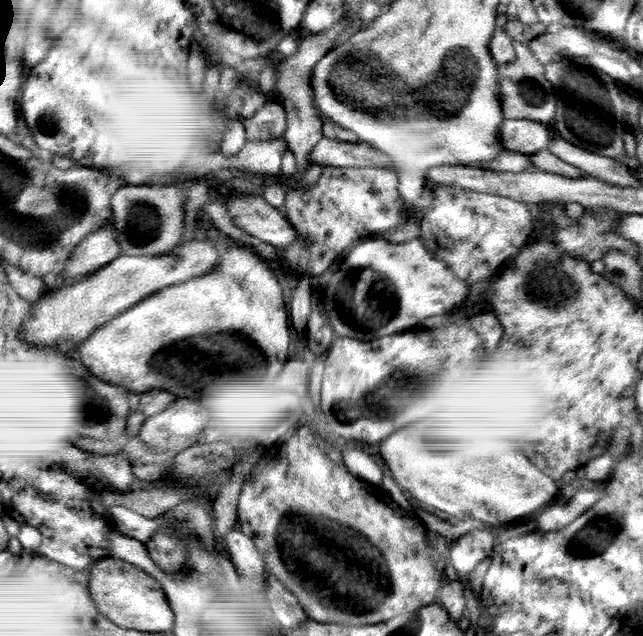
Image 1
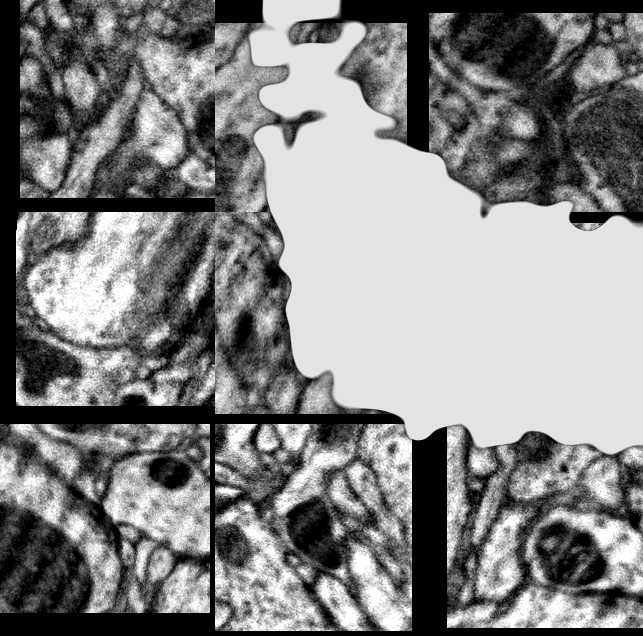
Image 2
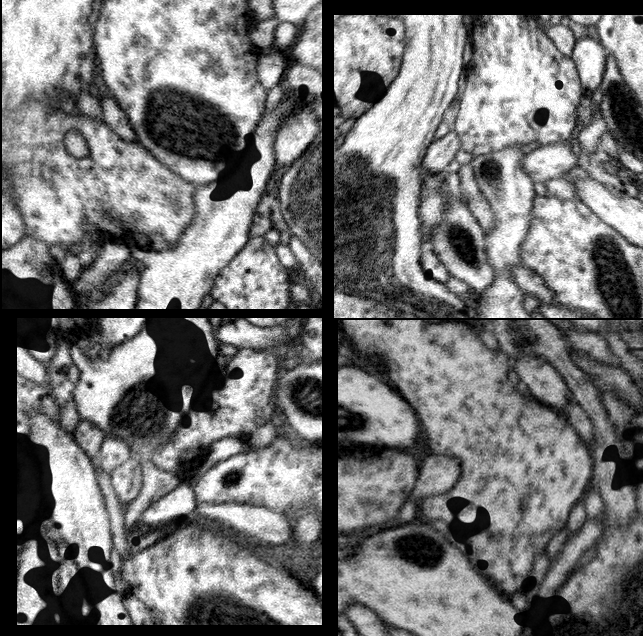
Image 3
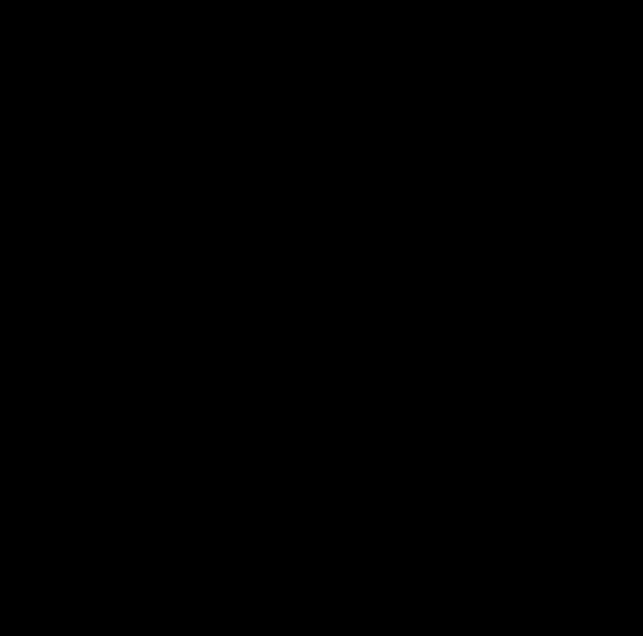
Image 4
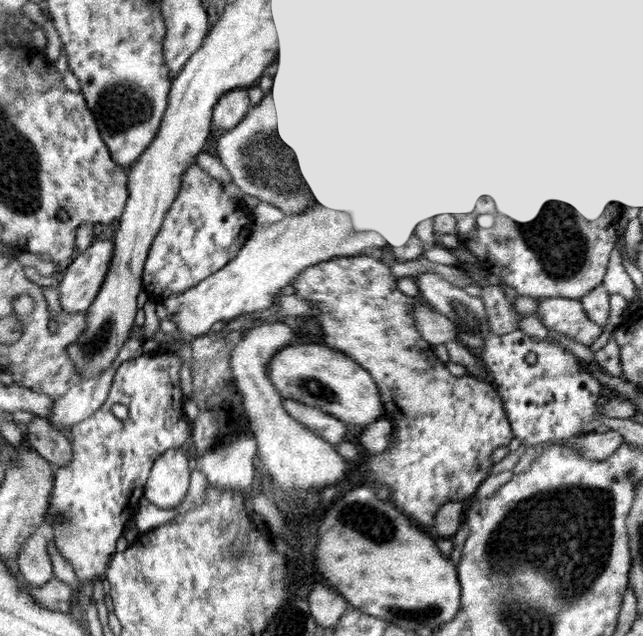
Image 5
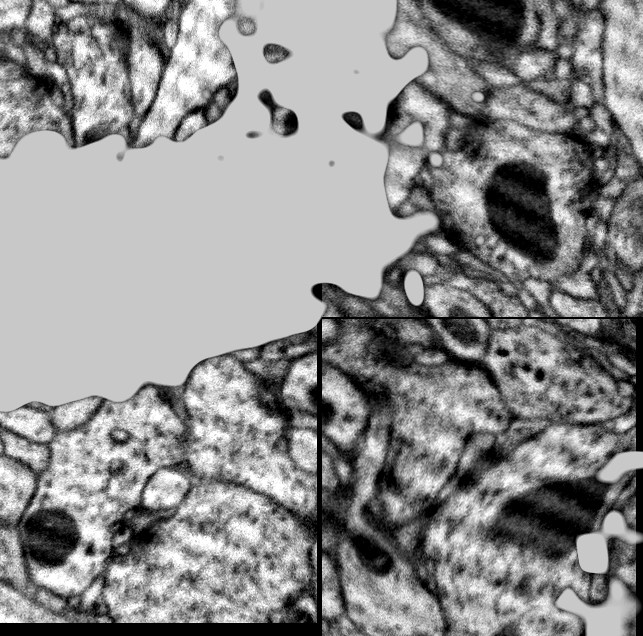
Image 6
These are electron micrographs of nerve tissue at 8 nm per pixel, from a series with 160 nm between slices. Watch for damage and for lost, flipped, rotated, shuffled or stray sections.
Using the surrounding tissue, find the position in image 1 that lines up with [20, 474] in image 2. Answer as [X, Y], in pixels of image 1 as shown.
[315, 477]

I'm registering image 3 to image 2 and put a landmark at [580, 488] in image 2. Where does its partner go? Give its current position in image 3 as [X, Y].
[311, 334]

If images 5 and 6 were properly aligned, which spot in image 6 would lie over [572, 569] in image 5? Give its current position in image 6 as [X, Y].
[547, 560]

